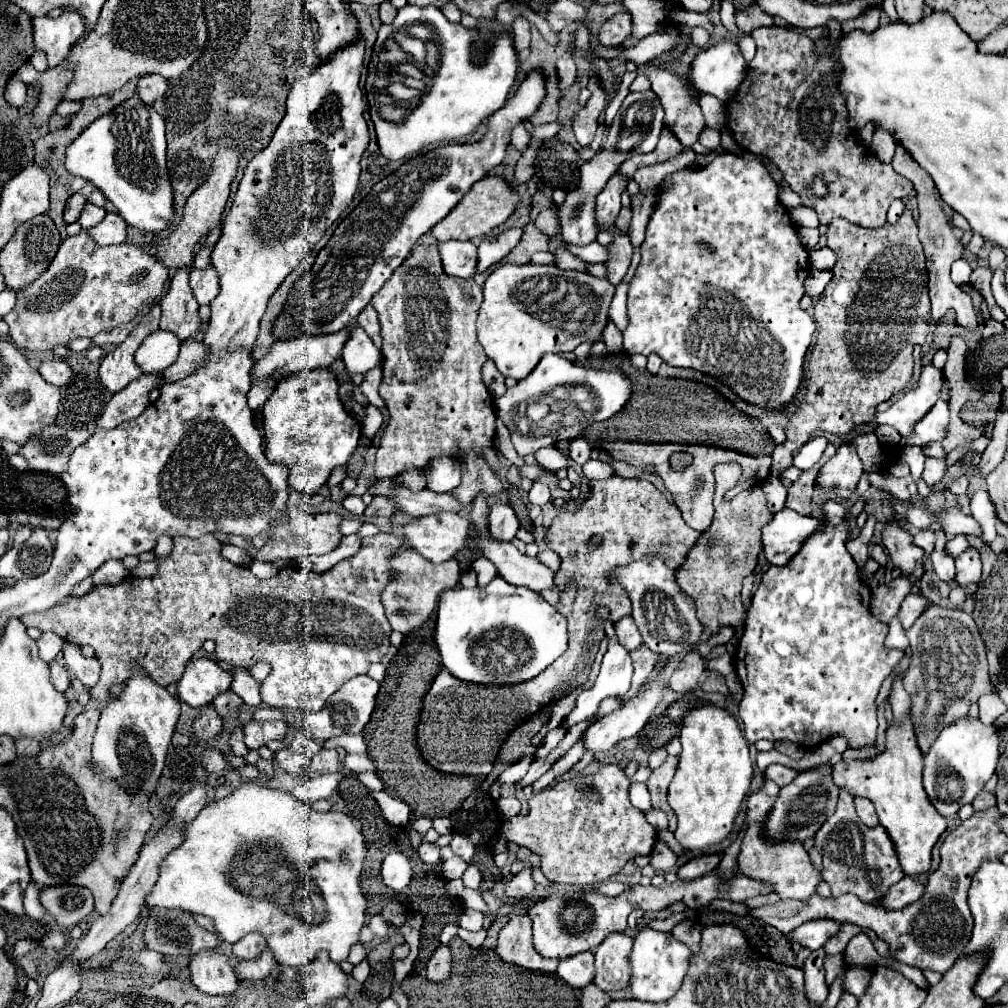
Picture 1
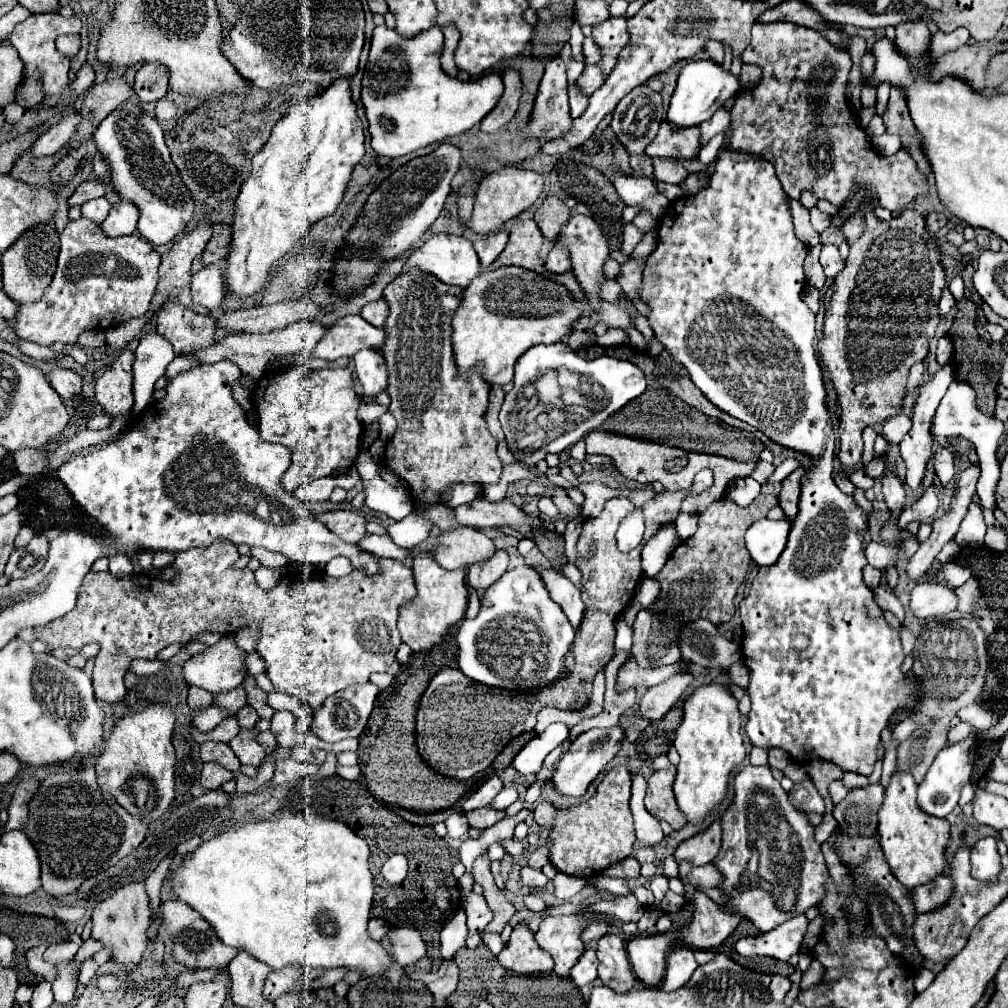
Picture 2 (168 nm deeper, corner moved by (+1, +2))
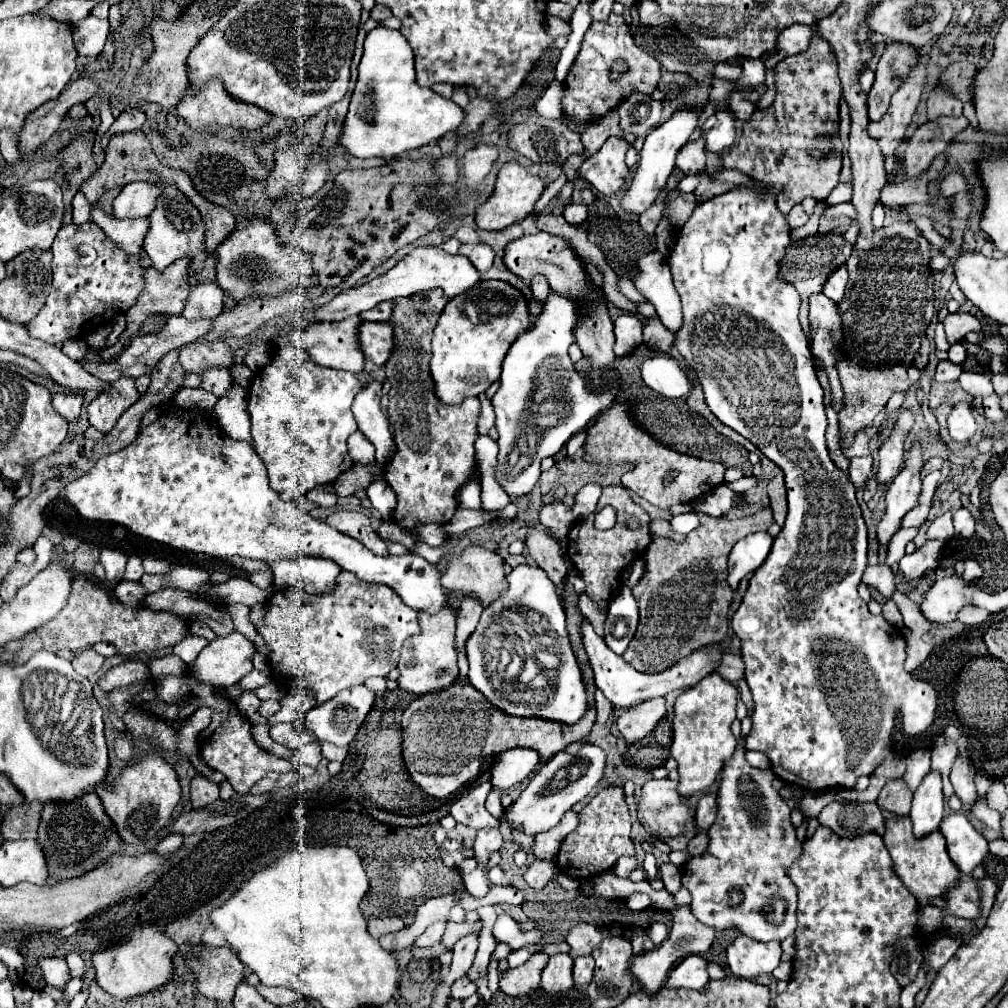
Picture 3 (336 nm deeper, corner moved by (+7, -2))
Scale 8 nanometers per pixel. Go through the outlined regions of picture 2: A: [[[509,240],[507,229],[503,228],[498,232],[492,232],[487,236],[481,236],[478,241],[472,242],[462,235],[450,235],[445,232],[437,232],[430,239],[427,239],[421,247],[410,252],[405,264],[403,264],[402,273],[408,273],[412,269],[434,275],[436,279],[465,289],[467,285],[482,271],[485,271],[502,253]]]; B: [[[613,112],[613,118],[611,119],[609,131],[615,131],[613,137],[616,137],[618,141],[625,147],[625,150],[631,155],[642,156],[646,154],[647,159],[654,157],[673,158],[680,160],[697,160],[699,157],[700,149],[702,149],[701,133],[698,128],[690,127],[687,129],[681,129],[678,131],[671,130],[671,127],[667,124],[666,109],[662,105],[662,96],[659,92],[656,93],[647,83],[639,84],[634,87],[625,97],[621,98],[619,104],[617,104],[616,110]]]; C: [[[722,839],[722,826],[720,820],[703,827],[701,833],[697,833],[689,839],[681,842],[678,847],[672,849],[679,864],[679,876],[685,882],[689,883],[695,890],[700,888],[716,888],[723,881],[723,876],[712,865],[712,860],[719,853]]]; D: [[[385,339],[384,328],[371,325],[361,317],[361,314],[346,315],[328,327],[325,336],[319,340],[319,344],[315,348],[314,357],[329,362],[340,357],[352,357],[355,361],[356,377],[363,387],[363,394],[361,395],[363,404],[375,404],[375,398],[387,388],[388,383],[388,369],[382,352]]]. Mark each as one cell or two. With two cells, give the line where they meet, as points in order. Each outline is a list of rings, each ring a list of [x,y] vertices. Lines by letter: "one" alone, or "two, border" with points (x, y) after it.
A: two, border (473, 242), (472, 247), (483, 270)
B: two, border (664, 119), (658, 126), (656, 134), (644, 149), (645, 153)
C: two, border (678, 862), (685, 859), (697, 864), (711, 864)
D: two, border (381, 350), (364, 347), (352, 357)

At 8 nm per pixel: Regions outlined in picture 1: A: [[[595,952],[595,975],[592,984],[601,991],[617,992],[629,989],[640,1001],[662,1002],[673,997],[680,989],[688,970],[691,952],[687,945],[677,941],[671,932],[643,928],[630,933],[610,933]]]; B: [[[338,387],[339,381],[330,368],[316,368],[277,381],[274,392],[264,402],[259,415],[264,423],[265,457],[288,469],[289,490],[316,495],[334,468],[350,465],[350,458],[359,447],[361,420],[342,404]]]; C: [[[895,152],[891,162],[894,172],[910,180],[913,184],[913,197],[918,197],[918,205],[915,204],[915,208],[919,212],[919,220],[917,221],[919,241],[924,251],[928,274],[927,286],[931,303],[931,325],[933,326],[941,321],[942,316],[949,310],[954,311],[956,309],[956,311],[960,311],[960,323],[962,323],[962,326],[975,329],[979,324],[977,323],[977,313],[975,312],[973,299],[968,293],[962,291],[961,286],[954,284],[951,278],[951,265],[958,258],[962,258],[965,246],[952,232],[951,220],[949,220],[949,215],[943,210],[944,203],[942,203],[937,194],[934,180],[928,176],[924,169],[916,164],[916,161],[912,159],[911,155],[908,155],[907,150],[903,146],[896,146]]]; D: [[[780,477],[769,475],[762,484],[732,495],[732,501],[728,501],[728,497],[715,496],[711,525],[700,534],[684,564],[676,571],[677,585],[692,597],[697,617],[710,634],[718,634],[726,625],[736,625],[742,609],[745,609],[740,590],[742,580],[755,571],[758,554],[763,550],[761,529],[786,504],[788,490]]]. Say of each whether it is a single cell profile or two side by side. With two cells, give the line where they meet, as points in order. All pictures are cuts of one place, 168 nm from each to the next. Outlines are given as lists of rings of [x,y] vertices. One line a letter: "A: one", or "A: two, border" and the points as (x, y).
A: two, border (632, 933), (631, 948), (628, 956), (630, 975), (627, 988)
B: one
C: one
D: two, border (761, 484), (760, 488), (766, 500), (766, 507), (773, 514)

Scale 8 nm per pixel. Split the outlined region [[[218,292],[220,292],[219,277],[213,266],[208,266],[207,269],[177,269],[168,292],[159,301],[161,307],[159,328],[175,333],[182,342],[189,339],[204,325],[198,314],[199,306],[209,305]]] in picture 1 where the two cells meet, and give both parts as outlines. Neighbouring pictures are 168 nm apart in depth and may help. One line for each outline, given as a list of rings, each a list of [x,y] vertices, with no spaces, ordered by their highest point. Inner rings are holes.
[[[213,266],[189,270],[189,286],[199,306],[209,305],[220,292],[219,277]]]
[[[177,269],[159,305],[159,328],[175,333],[182,342],[195,335],[204,325],[198,314],[199,303],[189,286],[189,269]]]

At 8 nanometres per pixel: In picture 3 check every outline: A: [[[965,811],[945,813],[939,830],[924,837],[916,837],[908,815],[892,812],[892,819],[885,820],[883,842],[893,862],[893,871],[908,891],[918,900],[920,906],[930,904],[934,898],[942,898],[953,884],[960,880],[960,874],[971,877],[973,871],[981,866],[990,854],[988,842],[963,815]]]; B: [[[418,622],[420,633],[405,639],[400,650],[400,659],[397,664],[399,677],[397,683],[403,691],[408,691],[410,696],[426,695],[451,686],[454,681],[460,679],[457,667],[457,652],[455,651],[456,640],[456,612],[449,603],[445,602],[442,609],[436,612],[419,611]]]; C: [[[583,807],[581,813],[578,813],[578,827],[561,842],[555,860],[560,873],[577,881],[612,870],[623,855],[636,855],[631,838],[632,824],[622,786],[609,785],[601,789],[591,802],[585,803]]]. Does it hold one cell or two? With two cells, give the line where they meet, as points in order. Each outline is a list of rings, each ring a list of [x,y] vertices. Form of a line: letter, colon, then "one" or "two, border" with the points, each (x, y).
A: two, border (940, 830), (945, 840), (948, 857), (960, 873)
B: one
C: one

